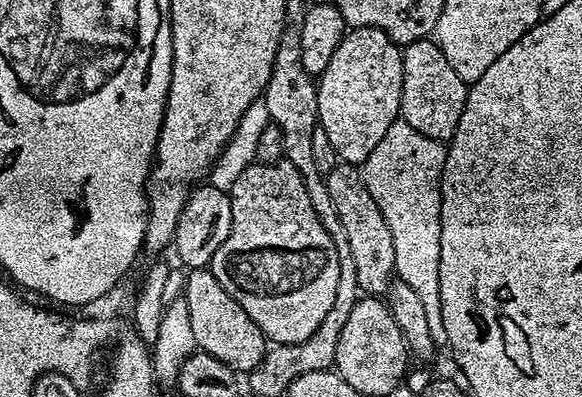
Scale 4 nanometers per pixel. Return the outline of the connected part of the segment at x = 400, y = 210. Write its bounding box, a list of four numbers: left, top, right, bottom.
[361,120,460,380]

